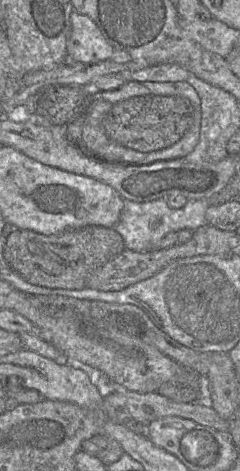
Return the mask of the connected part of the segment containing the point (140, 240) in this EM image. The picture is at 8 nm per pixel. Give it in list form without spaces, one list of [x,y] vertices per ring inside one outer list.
[[[123,199],[123,208],[115,230],[121,235],[125,249],[135,252],[147,252],[155,249],[158,242],[170,232],[196,229],[207,225],[206,211],[209,207],[207,199],[189,199],[180,209],[171,208],[166,199],[158,199],[145,203],[137,203]]]

